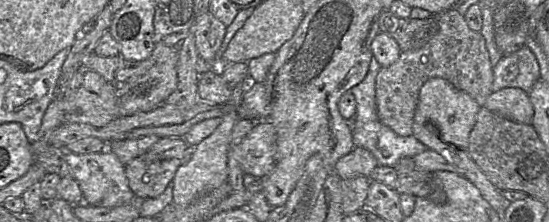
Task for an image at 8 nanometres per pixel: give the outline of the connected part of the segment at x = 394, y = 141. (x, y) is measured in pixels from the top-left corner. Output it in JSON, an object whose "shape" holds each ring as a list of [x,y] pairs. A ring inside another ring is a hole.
{"shape":[[[374,57],[369,64],[369,70],[365,78],[350,92],[355,99],[356,113],[355,123],[352,127],[352,138],[355,147],[368,150],[377,160],[379,166],[394,167],[404,156],[414,156],[427,151],[427,147],[418,141],[414,136],[398,136],[391,128],[383,125],[378,118],[375,102],[375,81],[381,66]]]}

